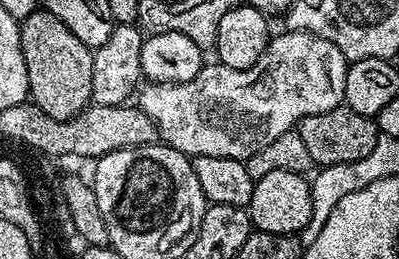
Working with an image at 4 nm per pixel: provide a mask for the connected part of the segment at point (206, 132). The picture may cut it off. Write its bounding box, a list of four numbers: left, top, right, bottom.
[135,32,349,161]

